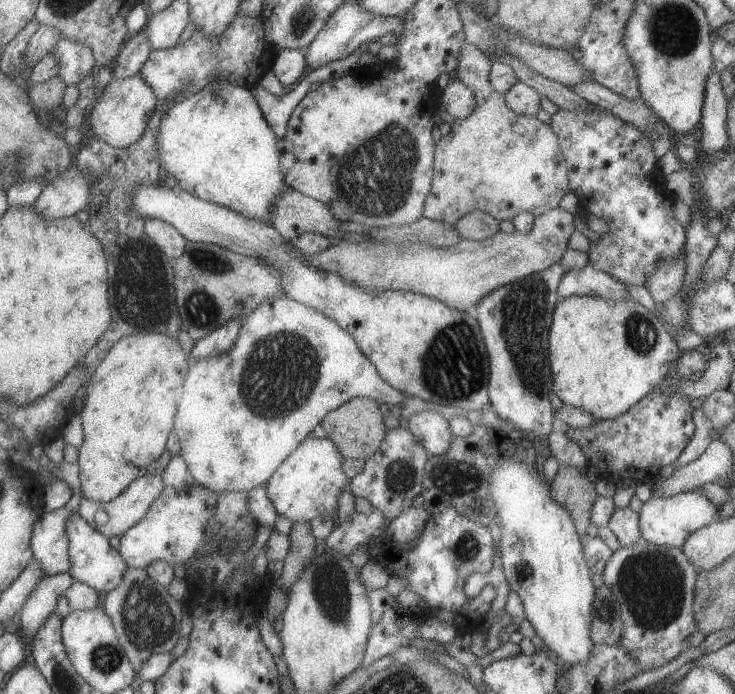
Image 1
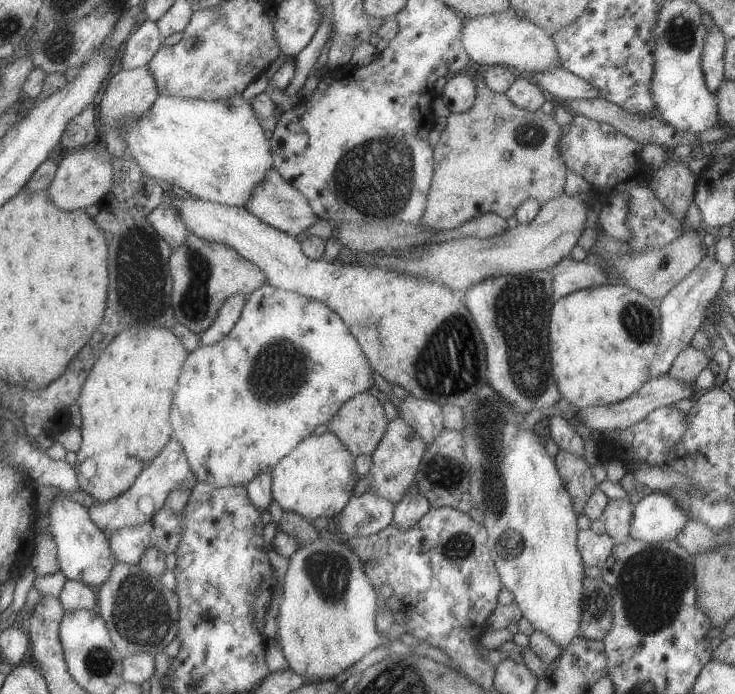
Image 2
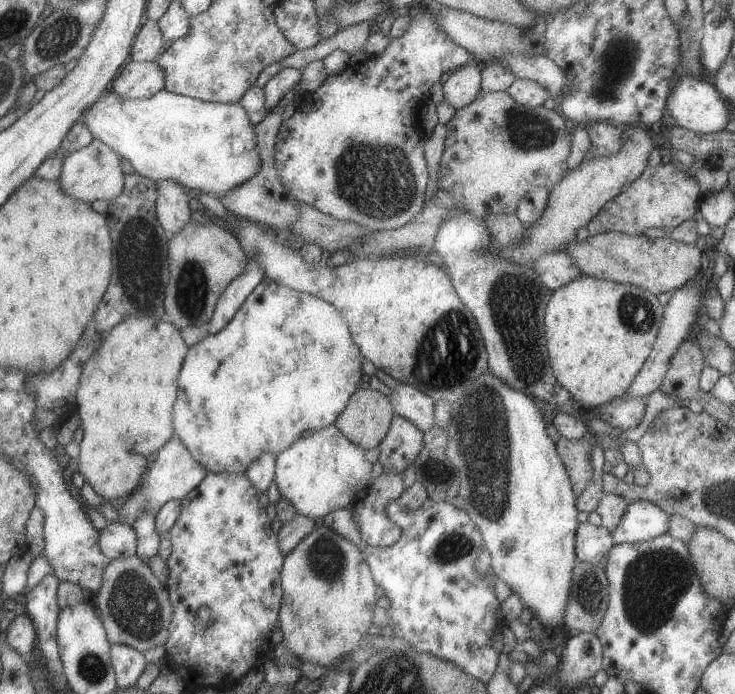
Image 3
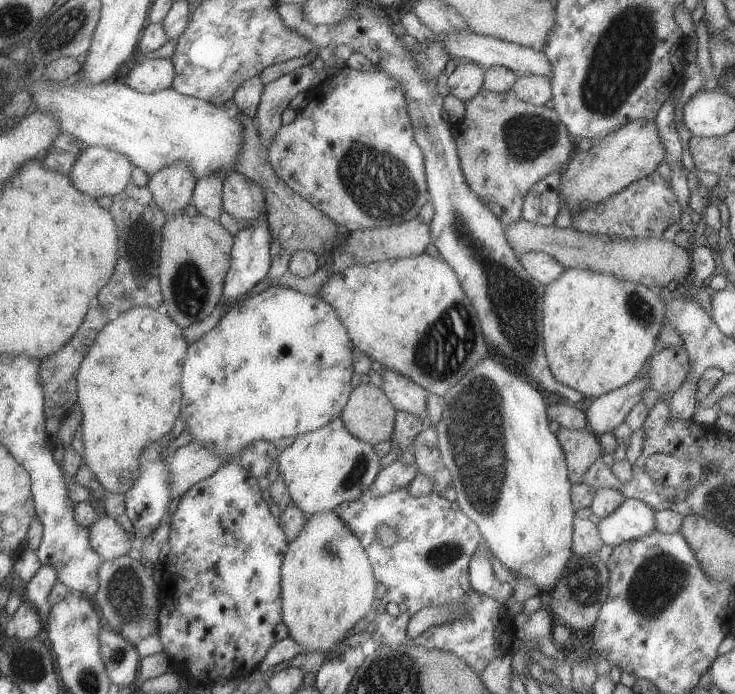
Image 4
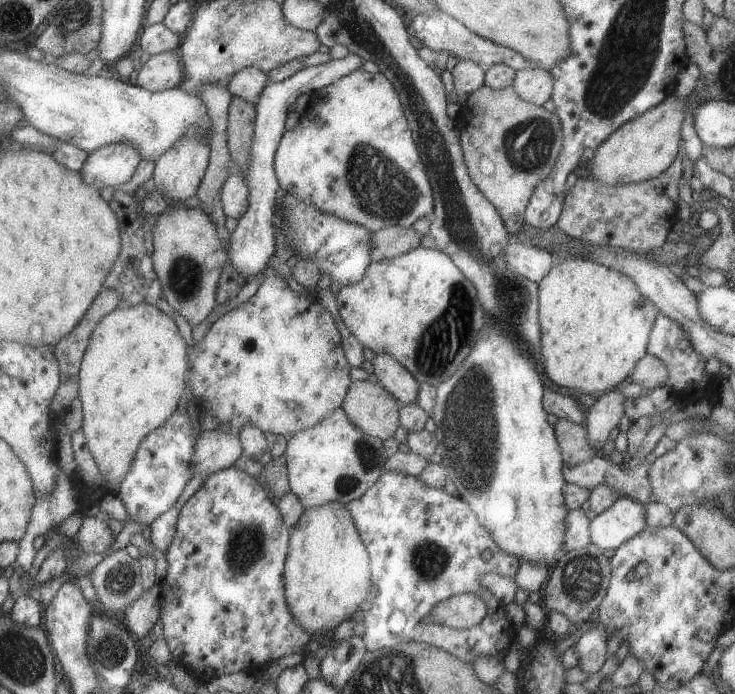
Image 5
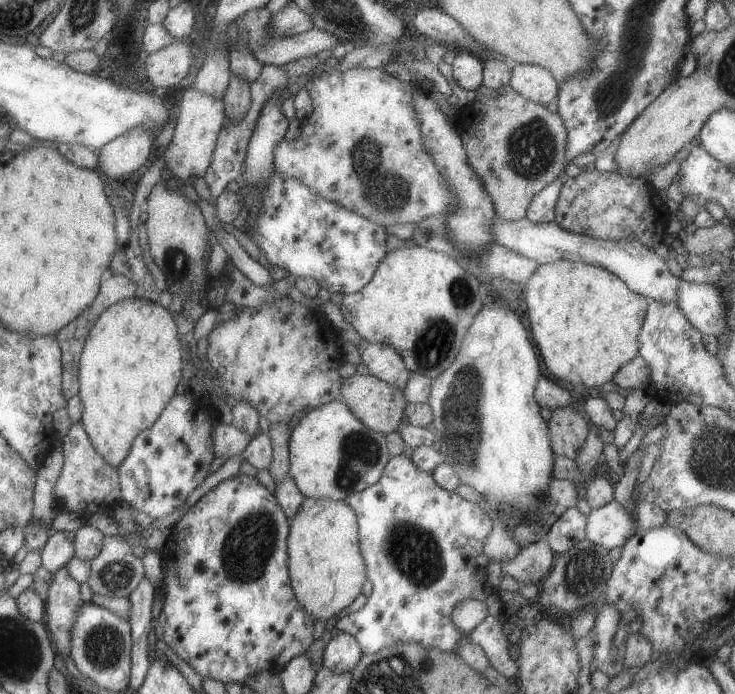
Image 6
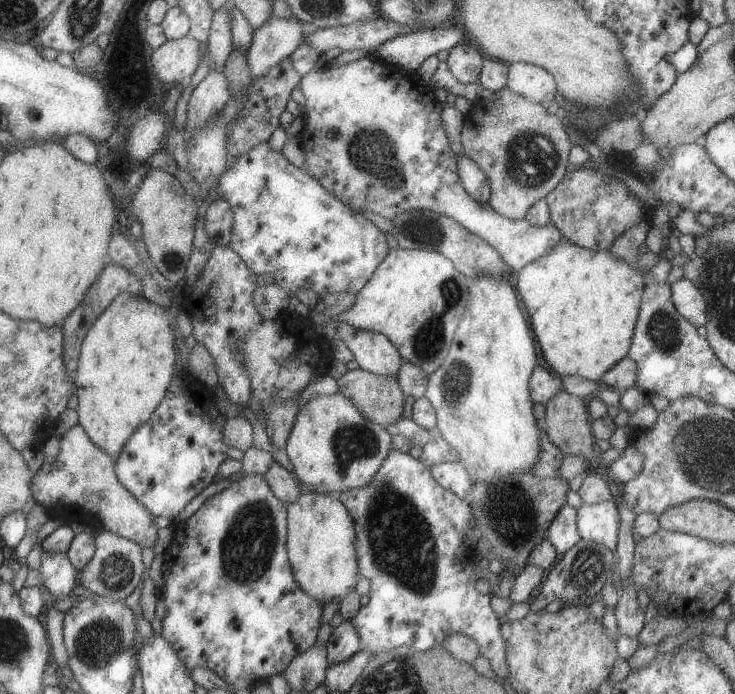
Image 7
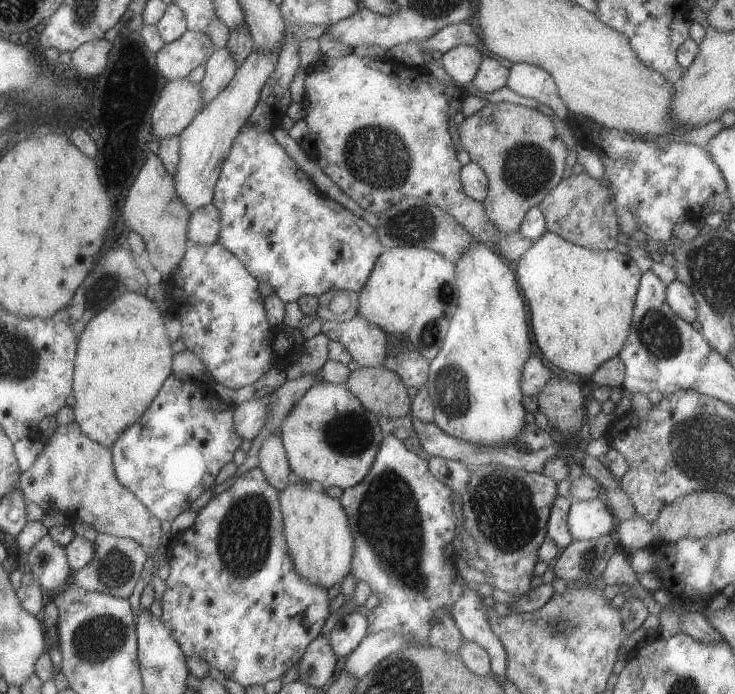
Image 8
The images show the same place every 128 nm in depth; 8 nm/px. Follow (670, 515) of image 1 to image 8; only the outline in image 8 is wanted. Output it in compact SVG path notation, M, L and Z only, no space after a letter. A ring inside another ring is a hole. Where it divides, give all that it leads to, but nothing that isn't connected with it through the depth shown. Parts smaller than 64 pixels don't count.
M594 498L591 500L582 501L571 500L567 515L567 526L569 528L571 538L573 538L573 541L597 540L597 538L601 538L601 536L611 536L613 526L614 530L616 529L616 525L613 525L613 514L611 510L609 510L607 504L605 504L603 498Z

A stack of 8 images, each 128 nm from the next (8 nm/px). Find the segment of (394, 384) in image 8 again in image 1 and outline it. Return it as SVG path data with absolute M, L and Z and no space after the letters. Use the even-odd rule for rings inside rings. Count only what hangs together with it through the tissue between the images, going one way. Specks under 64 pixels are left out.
M353 397L344 402L335 410L328 412L321 419L320 426L326 437L333 441L342 458L352 460L369 458L383 442L386 433L378 402L369 397Z

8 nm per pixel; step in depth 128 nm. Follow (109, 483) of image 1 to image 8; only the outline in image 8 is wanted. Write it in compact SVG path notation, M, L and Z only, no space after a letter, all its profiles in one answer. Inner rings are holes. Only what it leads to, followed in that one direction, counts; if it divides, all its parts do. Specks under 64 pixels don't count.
M123 292L109 306L98 312L87 324L77 339L72 393L74 421L93 442L111 448L119 434L141 418L145 408L165 378L171 375L171 340L163 326L163 316L157 305L145 295Z

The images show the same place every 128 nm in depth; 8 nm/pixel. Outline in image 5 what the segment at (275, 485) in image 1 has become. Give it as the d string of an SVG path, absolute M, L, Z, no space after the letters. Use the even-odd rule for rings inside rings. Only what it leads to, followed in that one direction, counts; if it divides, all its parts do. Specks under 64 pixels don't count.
M341 407L331 412L329 416L325 416L315 426L296 432L292 437L289 437L283 455L291 494L297 496L297 500L304 509L323 506L327 503L346 505L359 498L384 473L383 464L388 458L383 449L383 441L367 436L357 426L353 426L347 420Z

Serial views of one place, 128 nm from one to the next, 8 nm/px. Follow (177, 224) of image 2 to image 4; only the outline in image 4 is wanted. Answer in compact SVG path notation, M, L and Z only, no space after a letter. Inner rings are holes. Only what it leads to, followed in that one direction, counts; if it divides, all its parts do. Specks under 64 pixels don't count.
M173 162L159 172L148 175L146 187L149 189L157 208L166 211L164 220L183 214L183 209L191 202L196 180L185 162Z

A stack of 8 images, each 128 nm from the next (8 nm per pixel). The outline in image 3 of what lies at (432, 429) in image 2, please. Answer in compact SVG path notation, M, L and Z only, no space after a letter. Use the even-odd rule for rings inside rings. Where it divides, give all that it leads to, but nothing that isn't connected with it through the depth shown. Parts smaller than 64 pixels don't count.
M399 383L390 390L388 400L392 407L392 415L401 416L421 433L425 433L434 424L434 401L413 386Z

